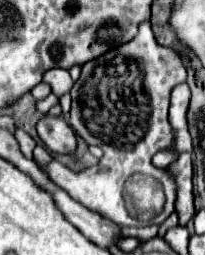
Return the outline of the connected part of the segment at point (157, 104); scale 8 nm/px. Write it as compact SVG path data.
M144 22L136 34L136 38L124 46L118 46L106 54L102 54L96 60L90 60L82 66L82 74L80 78L74 82L70 94L72 94L72 110L70 110L70 124L74 128L74 132L78 136L82 136L82 140L86 140L86 144L96 144L102 148L104 156L100 158L100 162L92 168L86 168L82 172L72 172L70 168L66 168L64 164L60 164L58 160L50 160L44 166L44 172L50 176L50 180L66 190L74 200L78 200L84 206L90 206L90 210L114 220L118 226L140 226L140 220L132 218L128 214L128 210L122 206L122 186L124 182L136 174L140 170L140 174L152 174L158 182L162 182L164 192L166 192L166 212L164 216L168 216L174 210L174 202L176 202L176 182L172 178L172 174L168 174L166 170L160 170L152 164L152 156L162 150L162 144L166 148L166 144L174 144L174 132L172 126L168 122L168 102L170 102L170 92L176 84L186 82L186 68L180 60L180 56L168 48L168 46L160 46L152 34L150 22Z

